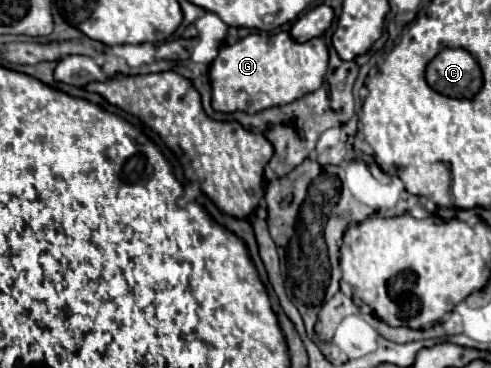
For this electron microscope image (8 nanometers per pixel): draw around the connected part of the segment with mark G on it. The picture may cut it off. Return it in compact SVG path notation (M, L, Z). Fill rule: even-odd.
M278 32L278 34L250 34L242 40L238 40L232 46L222 46L216 60L210 66L210 86L212 86L212 108L216 112L246 112L256 114L272 106L284 106L298 98L302 98L308 92L314 92L322 86L324 74L328 68L328 48L322 38L312 38L304 44L298 44L292 40L290 34Z

